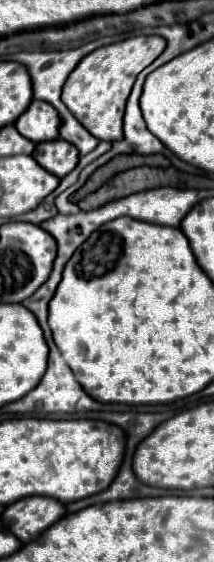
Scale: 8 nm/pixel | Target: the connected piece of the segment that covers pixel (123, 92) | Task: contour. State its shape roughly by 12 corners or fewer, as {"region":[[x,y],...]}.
{"region":[[140,35],[92,51],[62,89],[96,139],[122,139],[138,73],[166,41]]}

